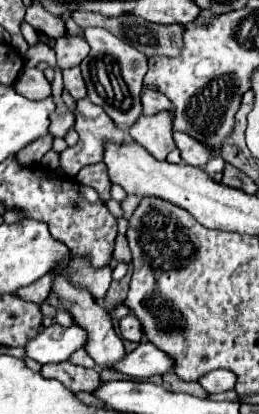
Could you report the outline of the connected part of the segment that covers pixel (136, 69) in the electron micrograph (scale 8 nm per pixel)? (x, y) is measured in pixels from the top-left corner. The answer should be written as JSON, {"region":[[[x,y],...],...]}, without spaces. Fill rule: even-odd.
{"region":[[[87,28],[85,40],[91,46],[89,56],[81,62],[81,72],[83,72],[83,78],[87,82],[87,98],[93,104],[105,108],[105,112],[111,116],[111,120],[119,128],[131,128],[137,122],[137,118],[143,114],[141,90],[143,90],[143,76],[147,74],[145,54],[135,50],[133,46],[127,46],[125,42],[121,42],[119,38],[115,38],[111,32],[107,32],[103,28]],[[97,62],[105,62],[107,76],[111,82],[107,86],[109,86],[109,90],[117,90],[117,94],[97,94],[97,90],[107,90],[107,86],[99,84],[99,80],[97,80]]]}

